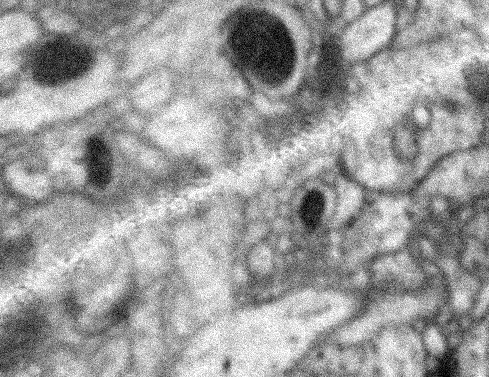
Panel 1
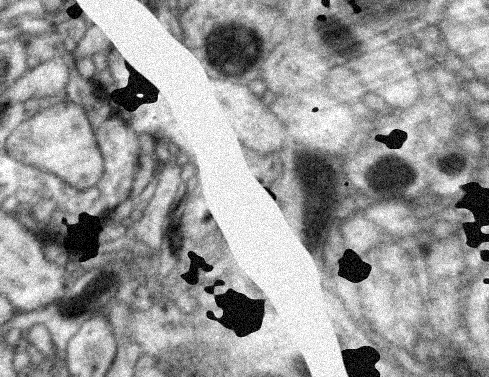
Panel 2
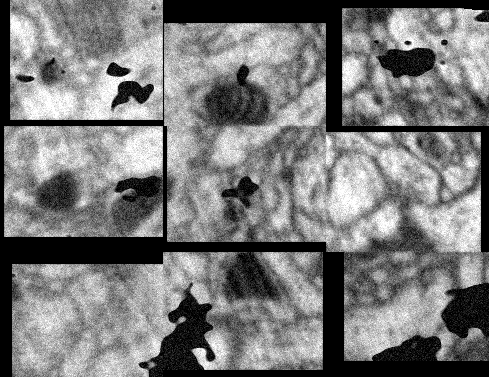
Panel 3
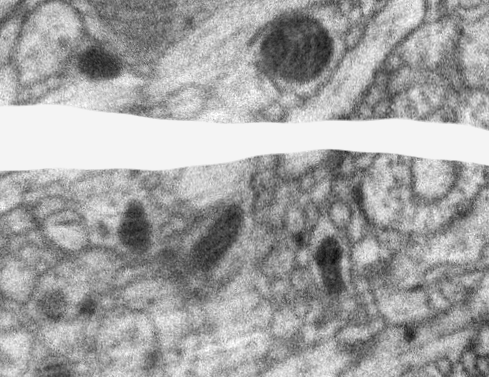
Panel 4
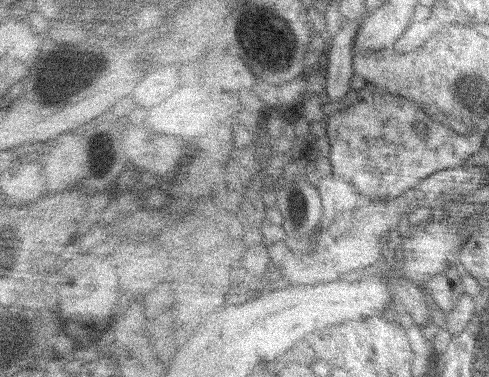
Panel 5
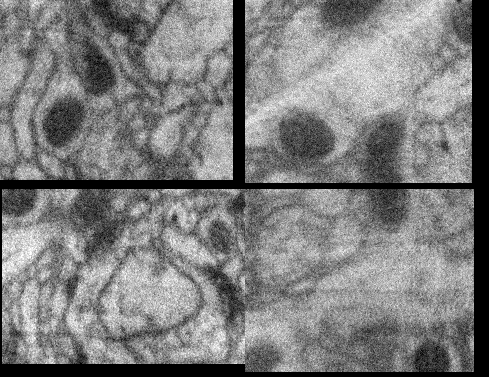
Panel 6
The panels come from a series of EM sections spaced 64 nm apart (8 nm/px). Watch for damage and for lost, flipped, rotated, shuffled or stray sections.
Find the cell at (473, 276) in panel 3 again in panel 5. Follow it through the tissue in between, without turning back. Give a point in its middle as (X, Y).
(482, 258)

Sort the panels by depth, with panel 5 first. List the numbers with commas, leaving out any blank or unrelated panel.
5, 1, 4, 3, 2, 6

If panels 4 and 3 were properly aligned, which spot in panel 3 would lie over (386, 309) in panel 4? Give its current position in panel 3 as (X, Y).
(294, 299)

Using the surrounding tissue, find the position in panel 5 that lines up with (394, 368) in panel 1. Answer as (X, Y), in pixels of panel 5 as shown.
(383, 366)

